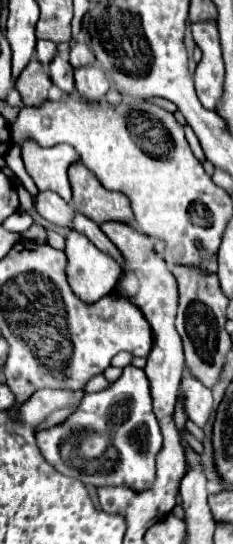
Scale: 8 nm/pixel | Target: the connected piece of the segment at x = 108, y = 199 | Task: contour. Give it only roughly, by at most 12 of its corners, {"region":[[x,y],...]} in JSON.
{"region":[[82,162],[68,168],[76,210],[96,224],[134,220],[128,198]]}

